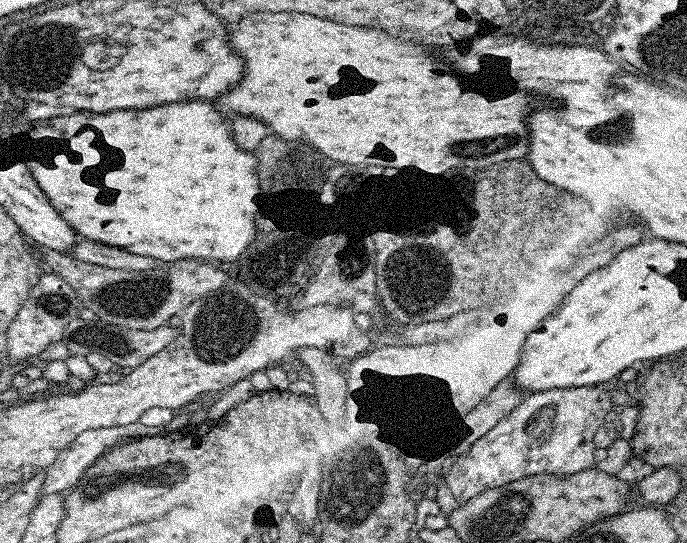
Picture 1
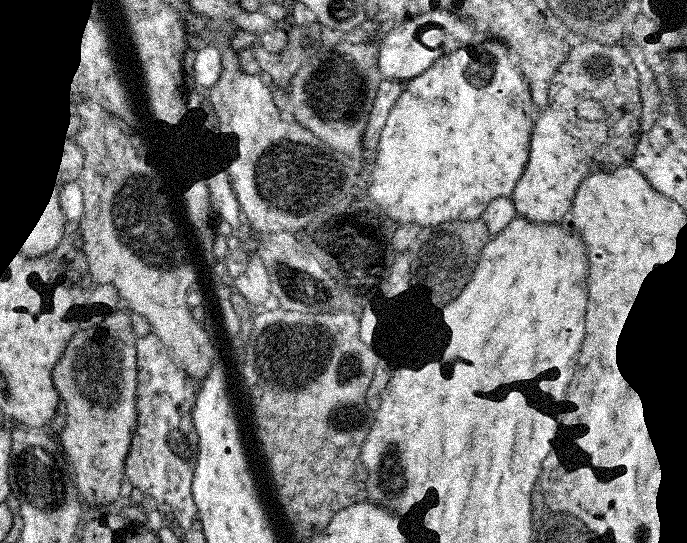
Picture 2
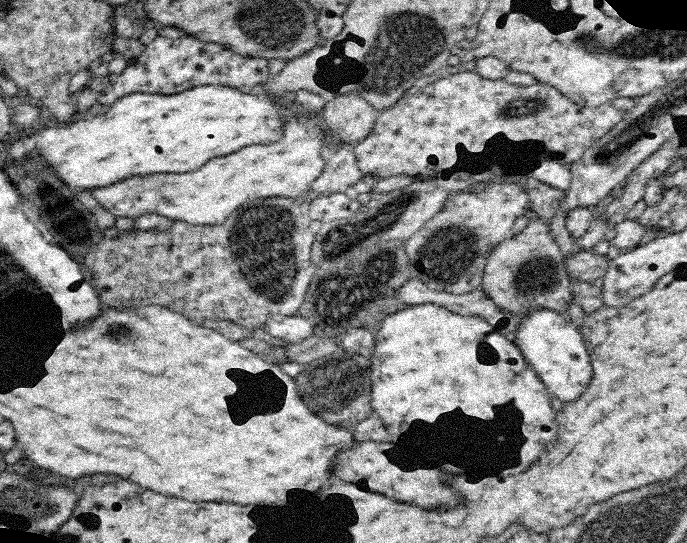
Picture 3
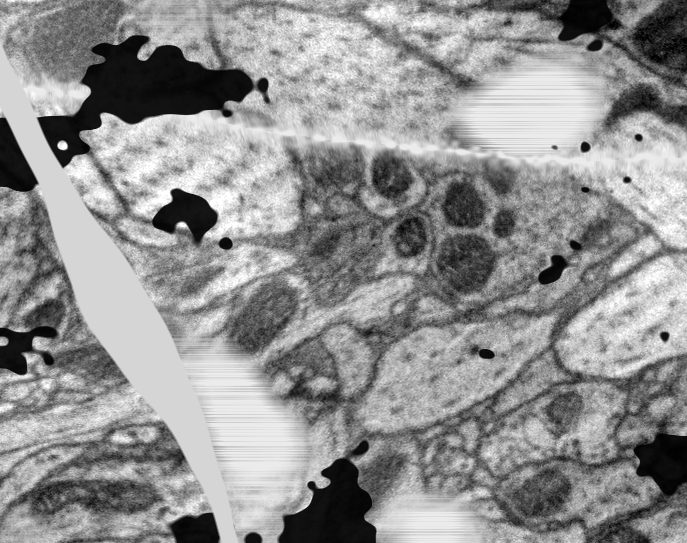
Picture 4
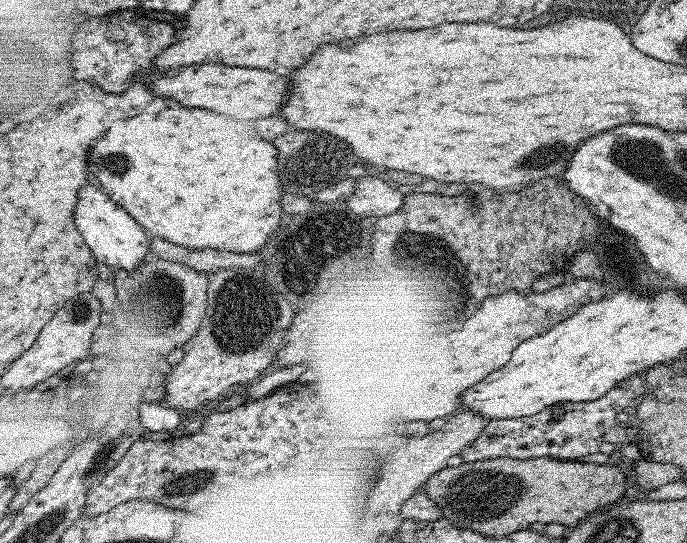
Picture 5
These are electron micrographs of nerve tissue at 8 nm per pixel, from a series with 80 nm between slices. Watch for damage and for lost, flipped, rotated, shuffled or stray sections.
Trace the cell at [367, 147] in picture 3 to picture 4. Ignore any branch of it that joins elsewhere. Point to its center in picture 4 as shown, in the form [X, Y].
[112, 498]

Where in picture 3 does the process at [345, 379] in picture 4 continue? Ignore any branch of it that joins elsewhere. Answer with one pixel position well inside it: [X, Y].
[351, 117]

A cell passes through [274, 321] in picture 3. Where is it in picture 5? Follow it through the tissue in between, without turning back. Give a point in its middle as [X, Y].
[375, 199]

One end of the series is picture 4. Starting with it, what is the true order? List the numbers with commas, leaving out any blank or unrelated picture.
4, 1, 2, 5, 3

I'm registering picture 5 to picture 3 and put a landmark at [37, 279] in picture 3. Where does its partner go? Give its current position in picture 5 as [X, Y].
[641, 190]

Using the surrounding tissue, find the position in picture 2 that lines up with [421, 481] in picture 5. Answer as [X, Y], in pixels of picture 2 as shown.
[133, 302]

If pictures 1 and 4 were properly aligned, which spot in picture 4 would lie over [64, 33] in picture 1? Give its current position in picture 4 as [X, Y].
[102, 16]

